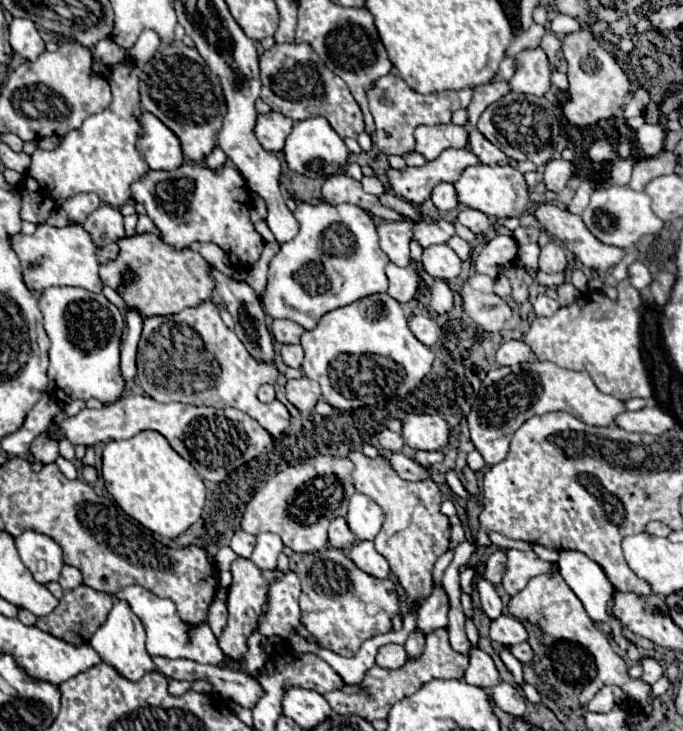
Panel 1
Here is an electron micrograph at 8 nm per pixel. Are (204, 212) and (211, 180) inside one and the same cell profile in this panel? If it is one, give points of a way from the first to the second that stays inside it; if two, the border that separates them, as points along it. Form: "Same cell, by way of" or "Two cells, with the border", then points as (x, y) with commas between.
Same cell, by way of (202, 195)

